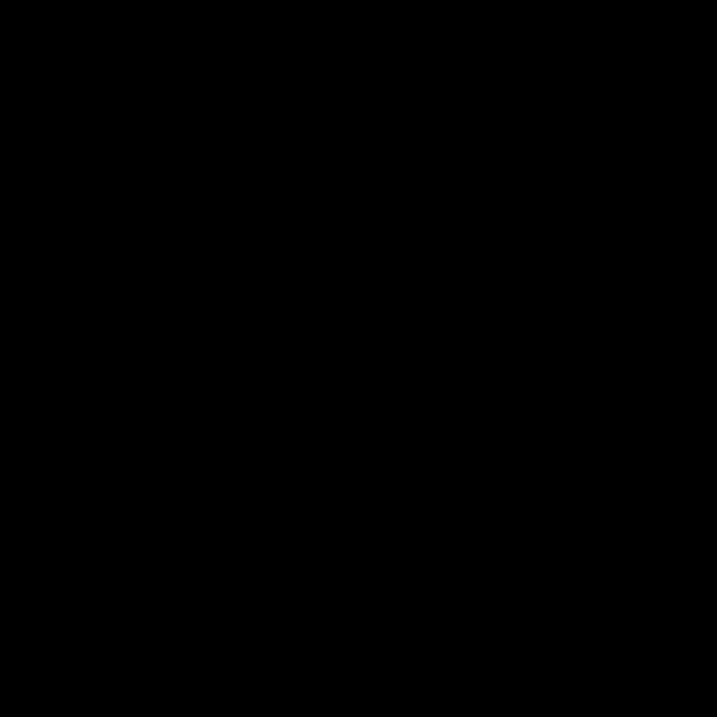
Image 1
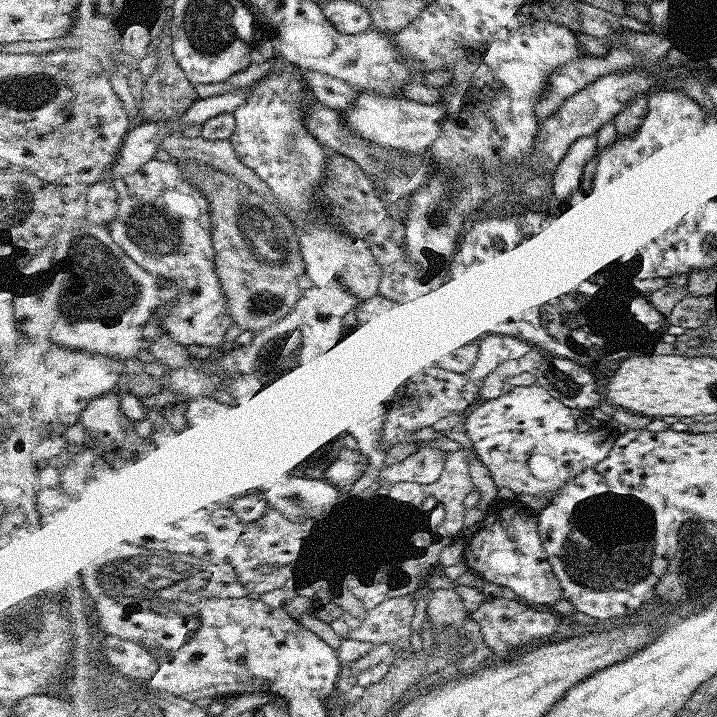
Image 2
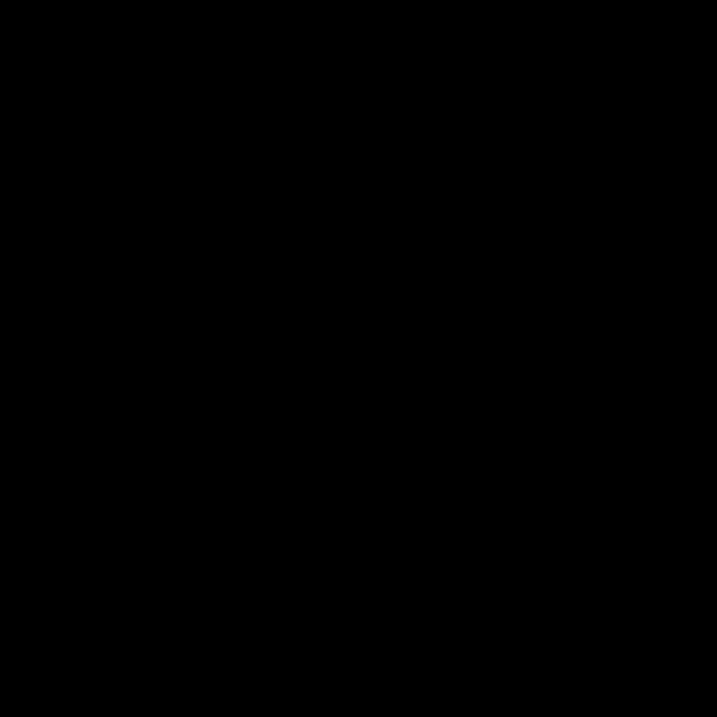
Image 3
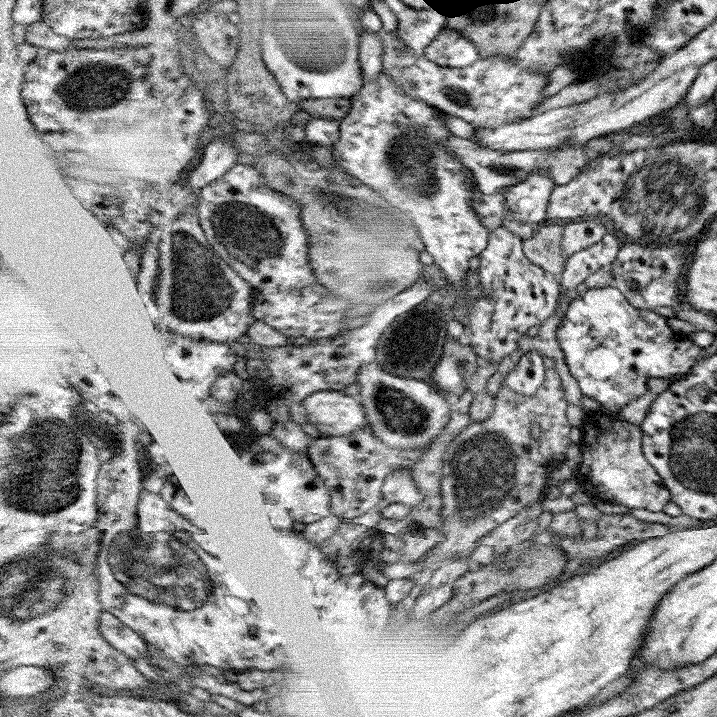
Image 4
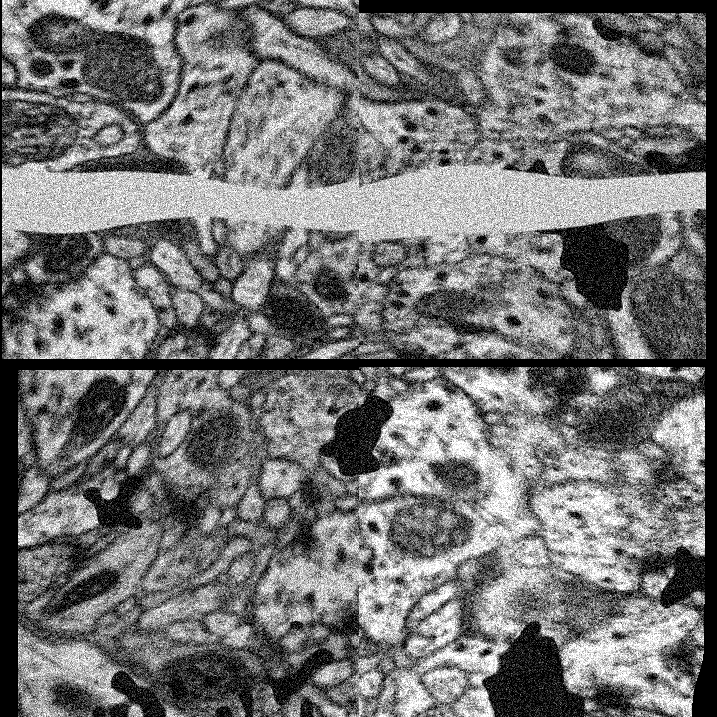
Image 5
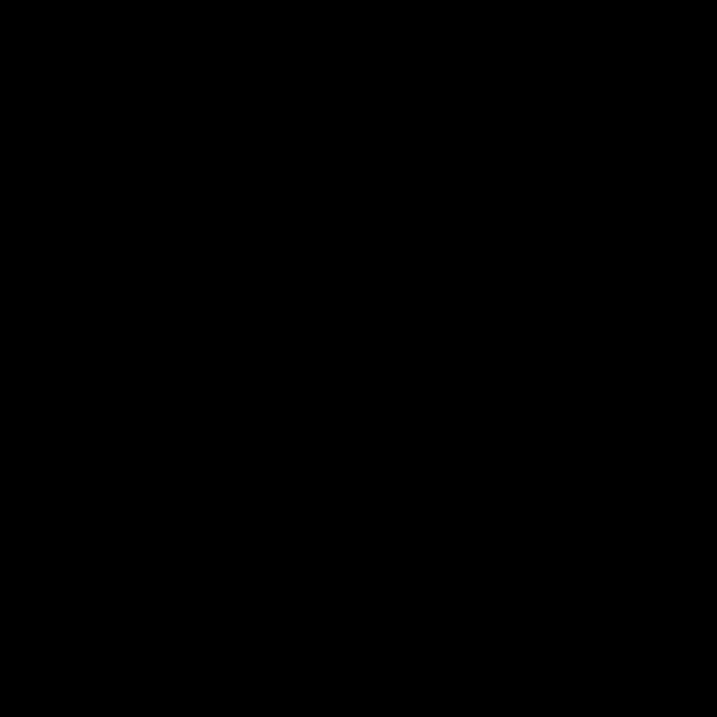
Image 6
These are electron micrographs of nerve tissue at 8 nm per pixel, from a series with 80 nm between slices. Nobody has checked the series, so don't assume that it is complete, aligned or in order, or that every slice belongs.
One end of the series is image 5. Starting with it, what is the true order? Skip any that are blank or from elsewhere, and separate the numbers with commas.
5, 2, 4

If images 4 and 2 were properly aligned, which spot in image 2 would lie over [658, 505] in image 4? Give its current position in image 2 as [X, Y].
[541, 593]

